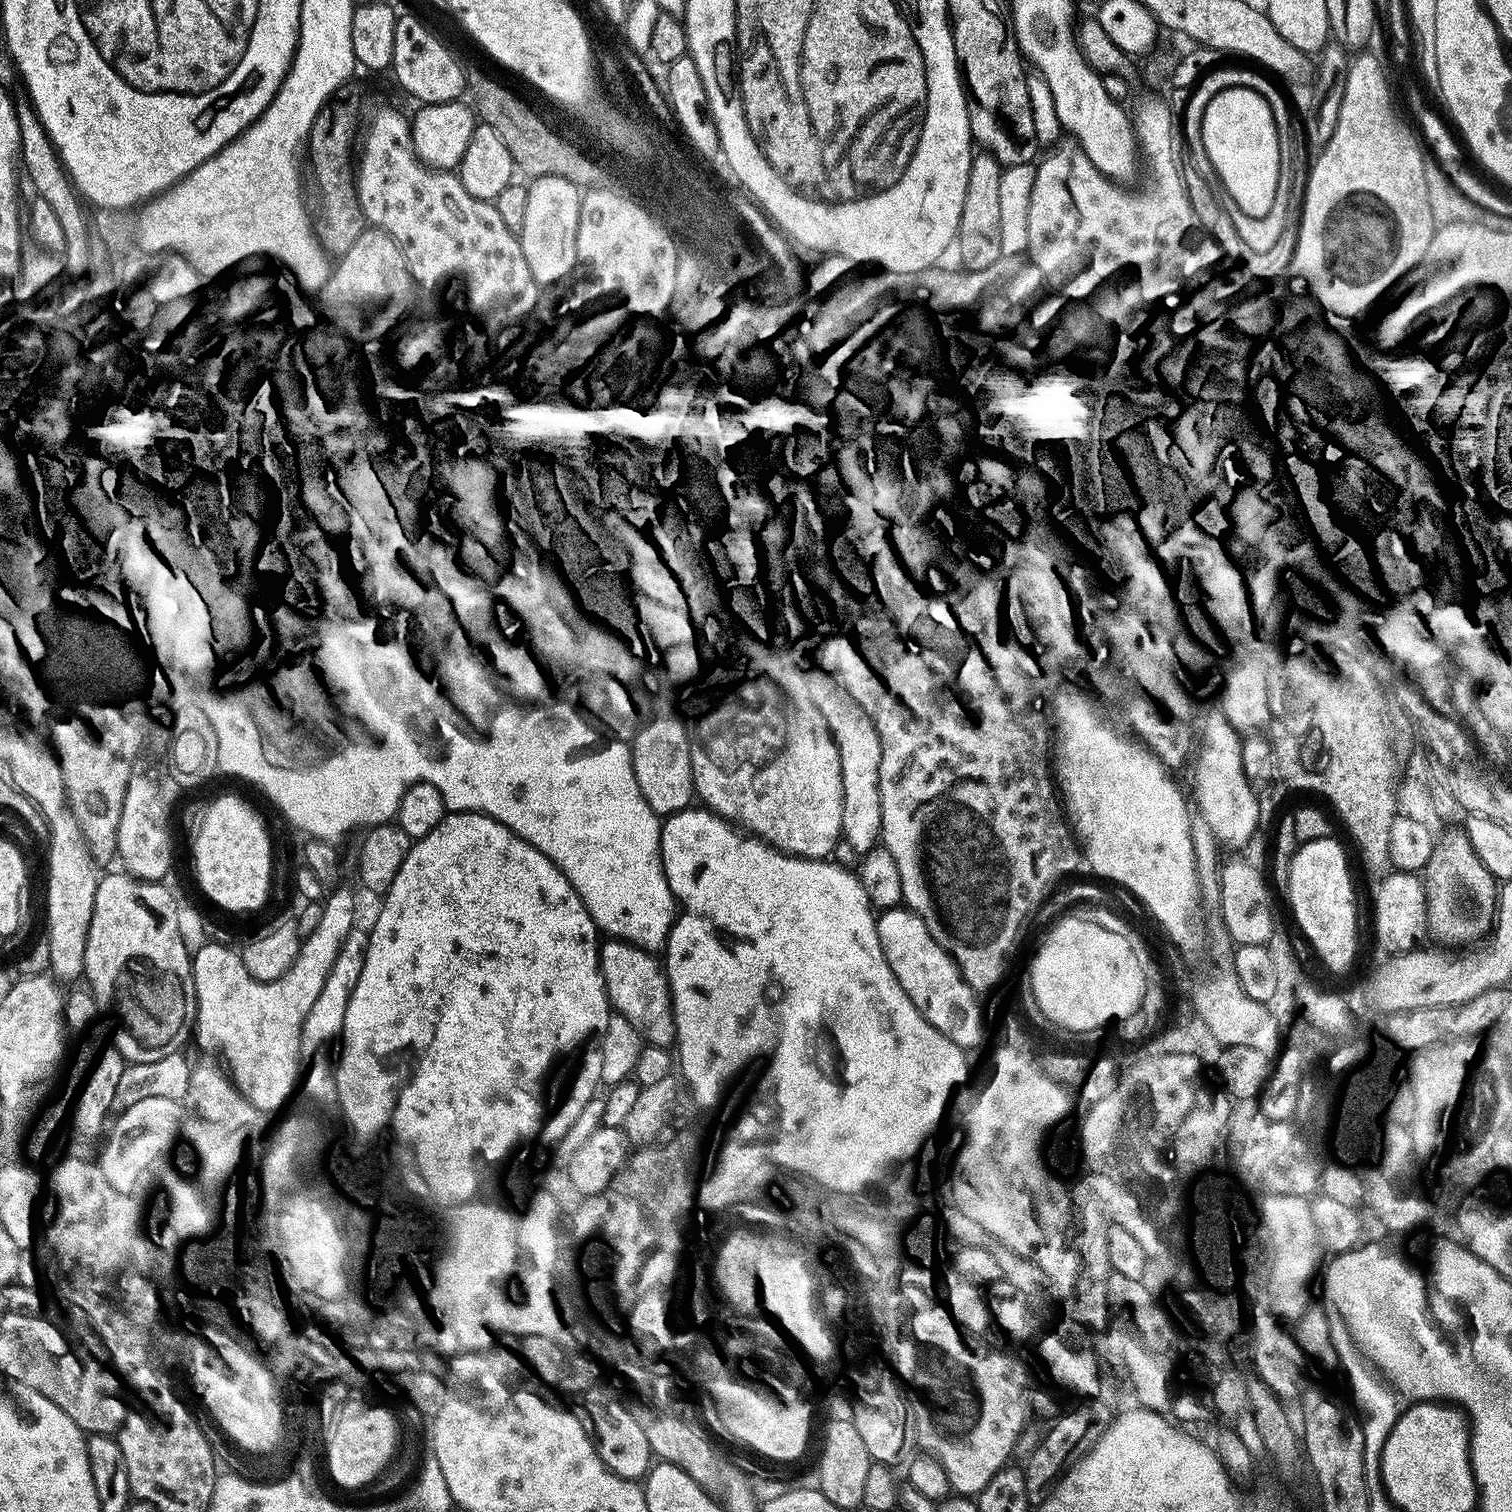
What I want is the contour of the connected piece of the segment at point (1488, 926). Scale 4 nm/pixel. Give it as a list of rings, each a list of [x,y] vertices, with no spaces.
[[[1445,827],[1435,837],[1429,860],[1422,869],[1422,879],[1426,894],[1426,914],[1428,915],[1426,932],[1429,937],[1433,936],[1437,940],[1433,940],[1437,945],[1464,944],[1460,946],[1472,946],[1483,941],[1491,933],[1498,903],[1498,880],[1492,876],[1482,859],[1475,853],[1474,846],[1471,845],[1470,838],[1463,827],[1448,829]]]

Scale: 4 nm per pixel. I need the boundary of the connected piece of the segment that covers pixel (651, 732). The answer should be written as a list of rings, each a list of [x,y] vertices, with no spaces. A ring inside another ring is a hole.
[[[664,714],[653,715],[647,722],[641,723],[630,741],[630,747],[634,778],[638,778],[642,798],[650,802],[650,810],[654,810],[657,816],[667,818],[693,803],[696,787],[690,762],[687,723],[681,717],[679,720],[676,716],[660,715]]]

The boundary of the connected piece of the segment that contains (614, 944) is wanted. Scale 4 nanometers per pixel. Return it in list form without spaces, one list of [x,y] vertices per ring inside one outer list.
[[[608,938],[600,944],[600,973],[609,1005],[634,1022],[634,1030],[638,1030],[644,1041],[671,1049],[676,1043],[676,1019],[672,1013],[668,974],[661,961],[645,948]]]

